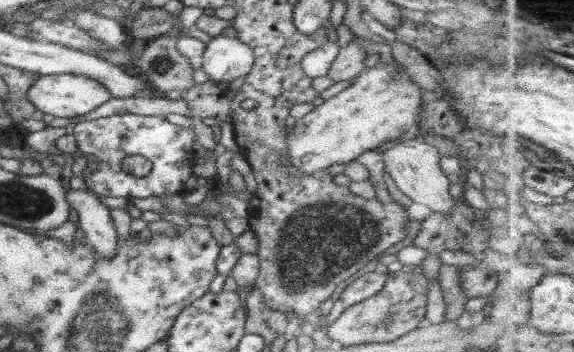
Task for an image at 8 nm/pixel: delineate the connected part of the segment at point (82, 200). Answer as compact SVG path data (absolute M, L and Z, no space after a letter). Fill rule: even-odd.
M71 190L65 198L76 209L79 226L93 250L104 260L114 259L119 239L109 208L90 192Z

